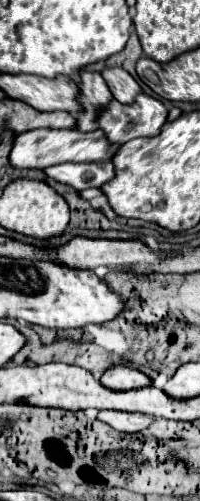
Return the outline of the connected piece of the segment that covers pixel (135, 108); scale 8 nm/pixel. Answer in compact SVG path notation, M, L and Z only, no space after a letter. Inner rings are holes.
M139 94L129 106L111 100L109 108L99 114L97 122L111 144L125 144L131 138L157 136L165 120L165 104L147 94Z

